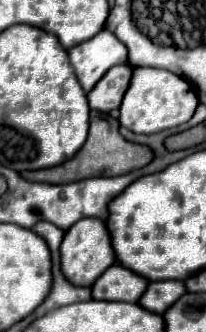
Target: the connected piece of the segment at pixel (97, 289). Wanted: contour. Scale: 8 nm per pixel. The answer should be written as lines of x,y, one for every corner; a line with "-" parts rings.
113,264
101,278
91,286
93,300
115,300
115,302
137,302
145,292
147,280
131,274
131,270

